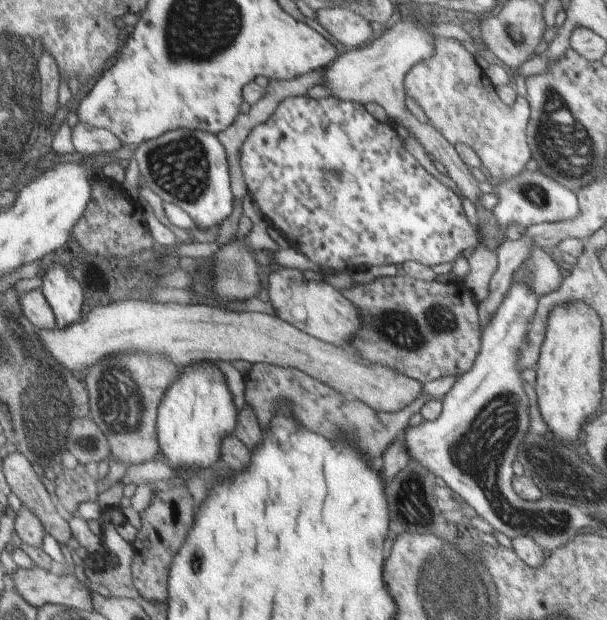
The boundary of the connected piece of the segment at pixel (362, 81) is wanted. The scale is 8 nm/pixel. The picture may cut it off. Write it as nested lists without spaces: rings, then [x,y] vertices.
[[[414,16],[403,18],[395,23],[391,28],[381,32],[379,36],[371,39],[371,44],[363,48],[351,49],[338,56],[329,66],[324,67],[320,72],[323,76],[321,85],[329,91],[329,97],[339,101],[347,101],[358,105],[373,102],[381,106],[385,111],[388,121],[402,126],[412,135],[424,150],[430,155],[431,160],[437,160],[446,174],[453,180],[455,186],[468,198],[476,208],[478,219],[477,228],[480,234],[480,250],[486,246],[488,250],[495,249],[496,246],[505,240],[498,232],[498,225],[494,221],[493,213],[490,210],[482,210],[475,205],[475,196],[481,195],[477,189],[477,182],[466,168],[466,164],[461,162],[450,141],[443,138],[442,133],[437,132],[429,122],[421,123],[415,119],[413,114],[403,103],[405,93],[405,74],[410,68],[421,59],[427,58],[434,47],[435,37],[423,30],[423,24],[432,24],[430,20],[415,20]]]

